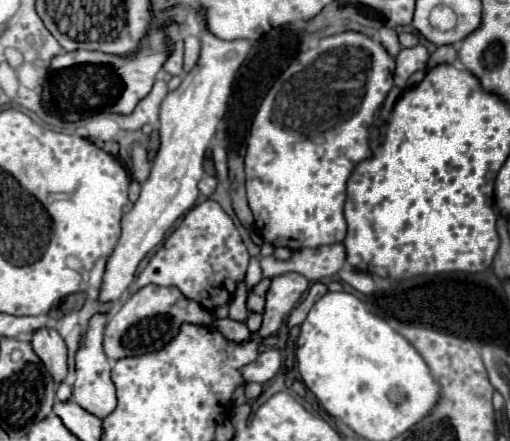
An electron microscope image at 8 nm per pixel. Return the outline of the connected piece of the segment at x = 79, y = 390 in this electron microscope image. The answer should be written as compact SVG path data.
M97 312L97 314L91 316L91 320L87 324L87 330L83 332L83 338L79 342L79 350L75 354L75 374L77 374L77 380L73 384L71 400L77 402L83 410L95 414L97 418L105 418L117 406L115 386L113 386L113 382L109 378L111 362L107 360L107 356L103 352L103 346L101 346L101 342L103 342L103 330L105 330L107 320L109 320L107 312Z

